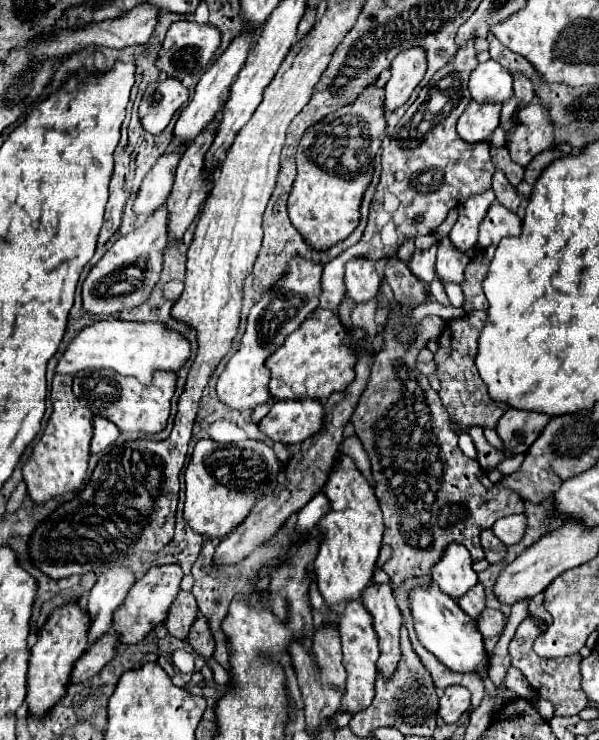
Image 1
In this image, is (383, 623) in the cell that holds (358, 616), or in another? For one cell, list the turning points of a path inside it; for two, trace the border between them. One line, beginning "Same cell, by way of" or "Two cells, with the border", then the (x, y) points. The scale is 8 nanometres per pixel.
Two cells, with the border (360, 600), (367, 609), (367, 612), (371, 614), (373, 628), (378, 640), (380, 652), (377, 662), (378, 673)

